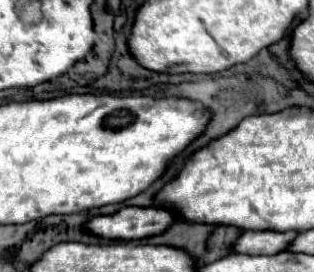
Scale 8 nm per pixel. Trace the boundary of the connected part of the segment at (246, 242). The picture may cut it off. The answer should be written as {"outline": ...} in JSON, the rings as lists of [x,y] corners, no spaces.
{"outline":[[[246,230],[236,242],[240,254],[278,254],[284,252],[298,232],[276,232],[276,230]]]}

